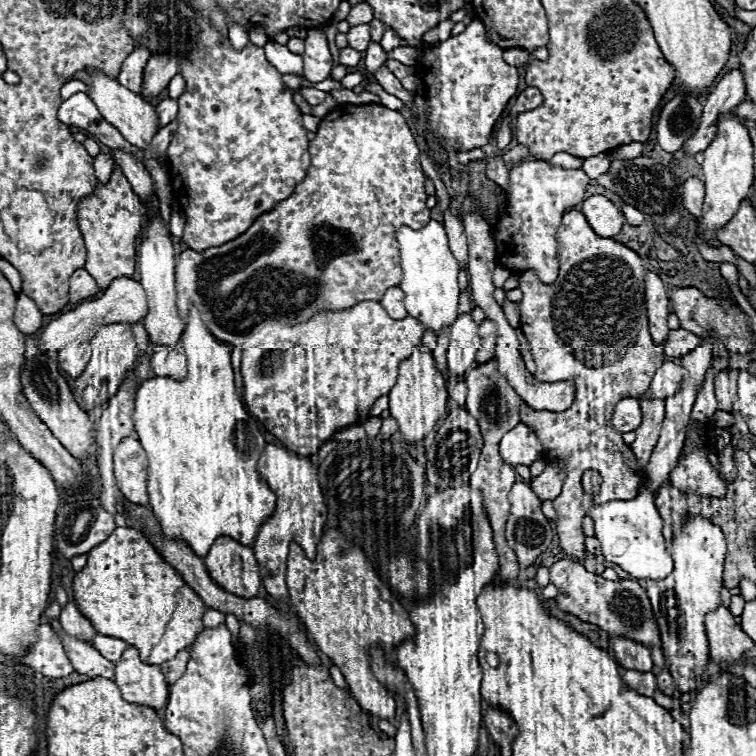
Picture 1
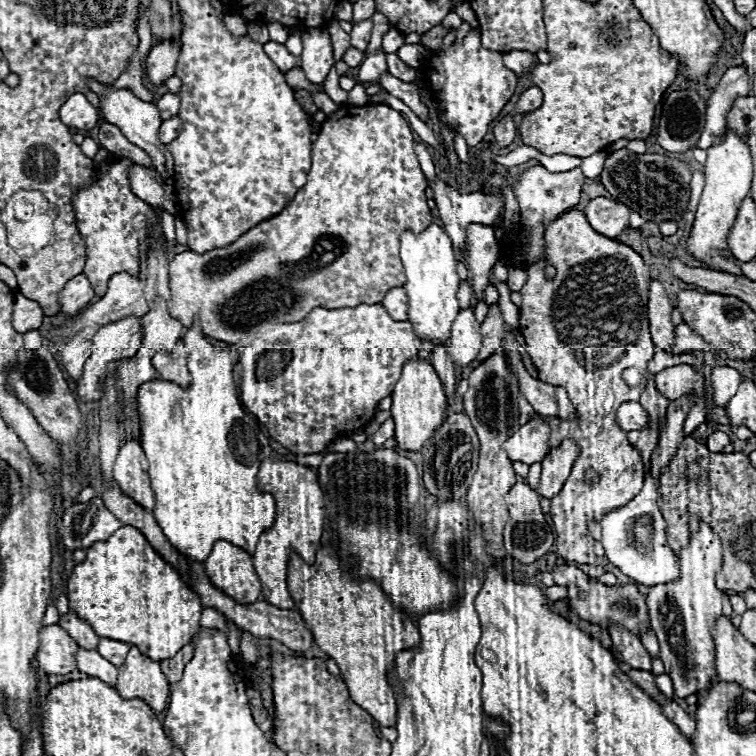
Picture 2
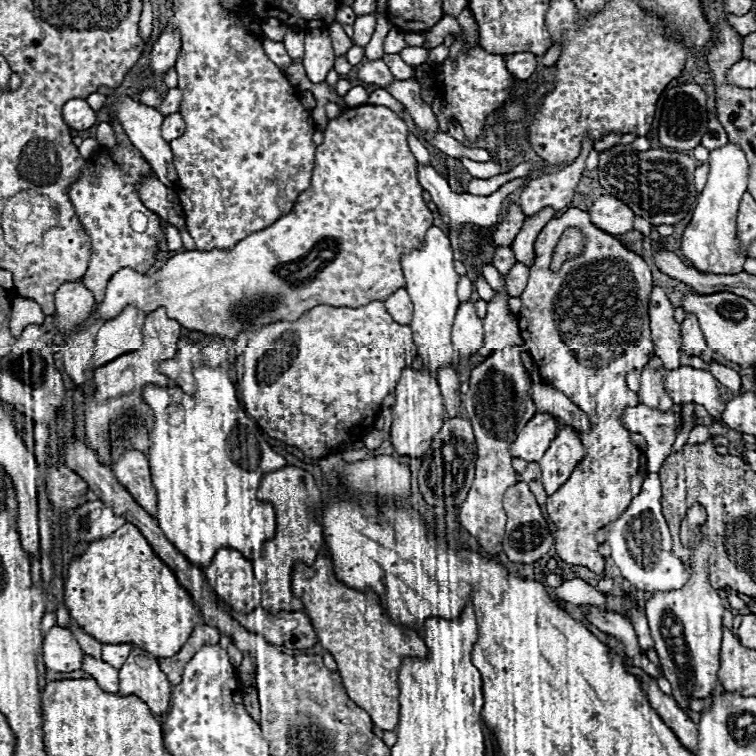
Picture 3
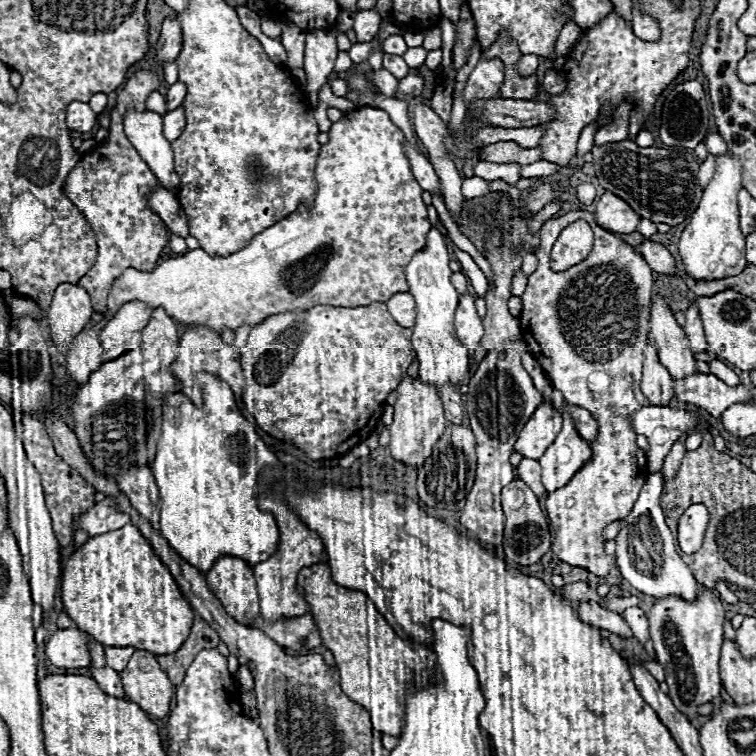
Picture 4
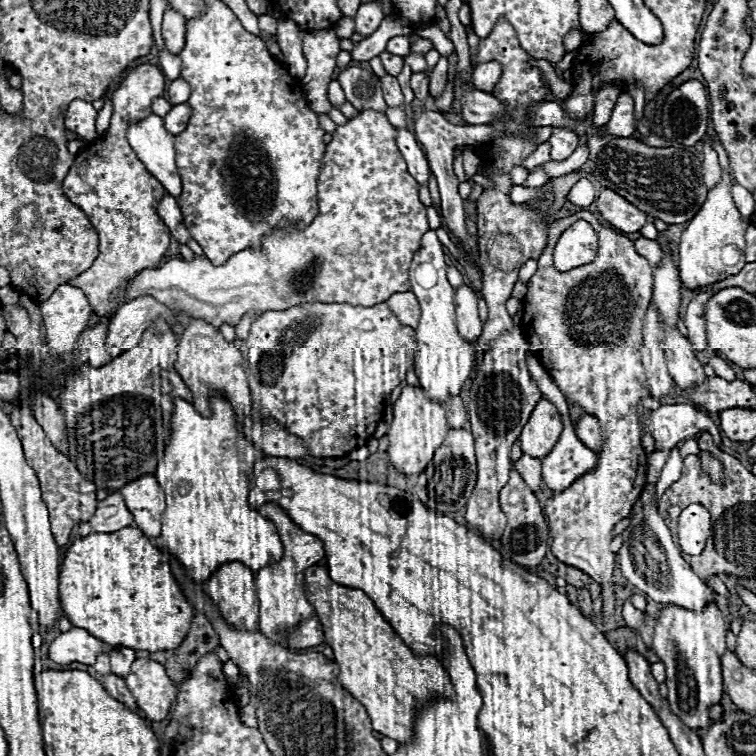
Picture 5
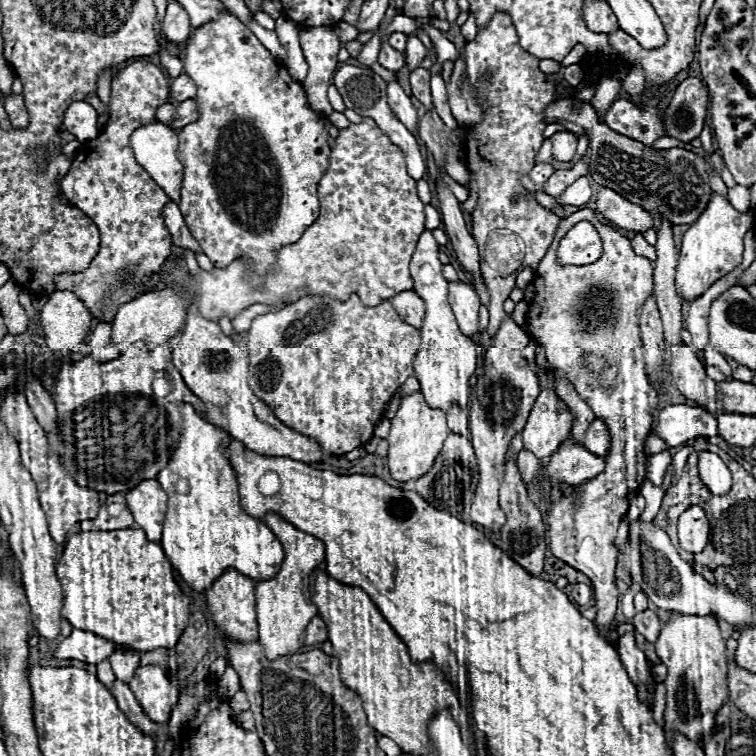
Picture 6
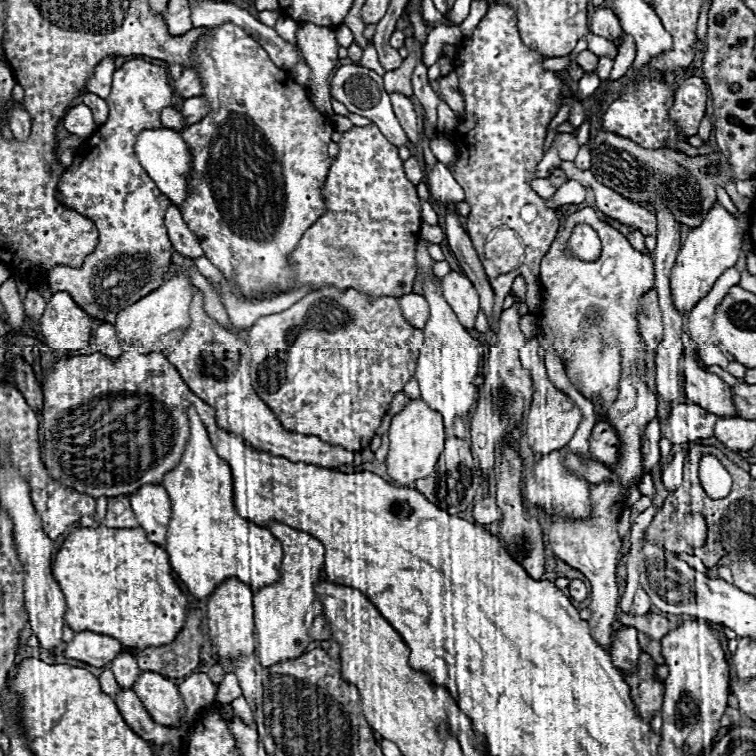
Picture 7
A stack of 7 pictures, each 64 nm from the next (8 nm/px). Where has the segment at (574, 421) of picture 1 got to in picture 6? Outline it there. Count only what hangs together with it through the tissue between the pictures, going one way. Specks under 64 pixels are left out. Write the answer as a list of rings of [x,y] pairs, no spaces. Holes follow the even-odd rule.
[[[584,208],[568,218],[564,218],[554,234],[554,242],[550,244],[546,256],[540,260],[534,276],[534,298],[528,304],[528,314],[526,314],[526,324],[528,324],[528,336],[532,342],[536,342],[544,352],[546,360],[554,370],[560,370],[568,382],[574,384],[576,392],[588,406],[592,408],[596,418],[602,418],[606,422],[606,428],[610,432],[610,448],[608,454],[604,456],[606,468],[602,474],[596,478],[582,482],[576,486],[574,494],[560,496],[556,502],[552,502],[548,510],[548,534],[550,534],[550,550],[552,554],[566,562],[568,566],[576,568],[578,572],[586,574],[596,592],[596,606],[598,606],[598,616],[594,620],[596,626],[602,626],[602,636],[608,636],[608,626],[614,620],[616,608],[618,608],[618,588],[614,582],[614,570],[616,570],[616,556],[618,550],[614,548],[616,540],[616,530],[622,522],[622,518],[628,512],[630,500],[638,496],[638,490],[646,478],[646,454],[644,454],[644,440],[650,434],[650,424],[652,424],[652,410],[658,406],[656,390],[648,384],[646,370],[644,370],[644,360],[642,360],[642,340],[640,340],[640,310],[644,302],[652,296],[652,262],[644,256],[638,256],[632,250],[632,244],[626,236],[618,234],[614,228],[604,226],[598,222],[594,210]],[[580,220],[588,220],[594,224],[602,238],[602,256],[594,264],[584,264],[584,266],[560,266],[556,262],[556,248],[558,242],[564,238],[564,234]],[[586,356],[598,356],[600,360],[608,364],[616,364],[616,382],[612,386],[604,386],[600,382],[600,376],[596,372],[590,372],[586,368]]]

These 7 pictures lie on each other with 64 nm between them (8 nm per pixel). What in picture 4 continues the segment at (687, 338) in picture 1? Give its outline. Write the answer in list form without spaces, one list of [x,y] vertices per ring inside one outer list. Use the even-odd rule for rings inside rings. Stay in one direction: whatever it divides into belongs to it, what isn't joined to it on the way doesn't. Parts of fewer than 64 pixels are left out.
[[[688,308],[686,310],[686,326],[684,326],[686,338],[688,338],[688,346],[694,354],[706,352],[706,340],[704,340],[704,330],[702,330],[702,322],[698,316],[696,308]]]

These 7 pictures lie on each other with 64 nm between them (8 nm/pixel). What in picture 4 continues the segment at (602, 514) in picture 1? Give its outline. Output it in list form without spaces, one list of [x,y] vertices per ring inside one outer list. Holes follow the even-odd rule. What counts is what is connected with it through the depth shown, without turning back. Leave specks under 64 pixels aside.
[[[650,474],[646,484],[642,486],[642,492],[638,500],[634,502],[630,514],[622,518],[622,528],[616,542],[616,566],[620,568],[620,574],[626,582],[630,582],[632,588],[654,596],[670,596],[670,594],[682,594],[684,600],[694,600],[698,596],[698,582],[694,580],[694,574],[688,570],[688,566],[682,562],[682,558],[676,554],[676,542],[672,538],[670,528],[664,522],[664,514],[660,508],[660,496],[662,496],[662,474]]]

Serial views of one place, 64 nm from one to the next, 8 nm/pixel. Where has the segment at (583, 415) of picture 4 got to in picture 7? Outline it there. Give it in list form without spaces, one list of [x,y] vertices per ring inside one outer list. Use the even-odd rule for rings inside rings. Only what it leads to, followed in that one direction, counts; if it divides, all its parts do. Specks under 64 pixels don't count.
[[[606,420],[596,422],[590,436],[590,452],[604,464],[614,464],[618,458],[618,438]]]

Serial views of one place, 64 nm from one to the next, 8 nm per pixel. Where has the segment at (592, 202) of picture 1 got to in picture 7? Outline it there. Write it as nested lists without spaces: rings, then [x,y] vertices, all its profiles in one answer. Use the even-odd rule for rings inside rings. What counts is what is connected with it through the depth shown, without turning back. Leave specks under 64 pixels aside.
[[[560,162],[558,168],[564,170],[570,180],[580,180],[584,186],[590,186],[594,190],[596,206],[602,214],[610,216],[612,220],[624,226],[640,230],[644,236],[656,236],[656,216],[648,208],[632,204],[626,198],[620,198],[620,194],[616,194],[614,190],[608,190],[606,186],[596,182],[588,170],[580,172],[574,166],[574,162]]]

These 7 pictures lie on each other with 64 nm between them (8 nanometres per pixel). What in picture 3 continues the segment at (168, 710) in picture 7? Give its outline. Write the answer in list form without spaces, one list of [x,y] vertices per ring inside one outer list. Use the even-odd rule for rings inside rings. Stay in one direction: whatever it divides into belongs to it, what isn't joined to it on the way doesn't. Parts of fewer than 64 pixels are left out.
[[[132,648],[120,668],[120,694],[142,698],[154,714],[164,714],[170,704],[170,682],[158,668],[158,660],[140,648]]]

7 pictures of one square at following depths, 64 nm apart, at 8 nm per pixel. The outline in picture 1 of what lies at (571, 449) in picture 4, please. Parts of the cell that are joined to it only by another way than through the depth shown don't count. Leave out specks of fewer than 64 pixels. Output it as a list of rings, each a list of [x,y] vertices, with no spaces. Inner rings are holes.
[[[548,464],[546,470],[530,482],[530,486],[536,492],[536,496],[544,502],[544,500],[552,500],[560,494],[562,478],[564,478],[564,474],[554,464]]]

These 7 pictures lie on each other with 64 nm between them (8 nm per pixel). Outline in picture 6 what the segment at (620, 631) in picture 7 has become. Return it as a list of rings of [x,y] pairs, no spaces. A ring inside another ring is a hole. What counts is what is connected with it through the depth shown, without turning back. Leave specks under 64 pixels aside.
[[[626,634],[618,640],[618,654],[624,668],[628,670],[628,676],[636,686],[650,686],[650,688],[654,686],[646,656],[642,650],[636,648],[634,634]]]

